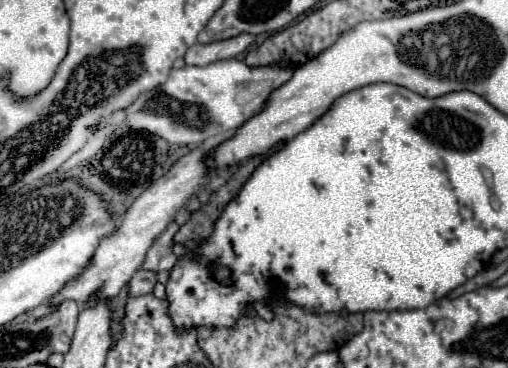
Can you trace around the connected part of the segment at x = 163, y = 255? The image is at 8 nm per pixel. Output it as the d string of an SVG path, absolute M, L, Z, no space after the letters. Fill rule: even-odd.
M171 222L171 226L155 240L155 244L151 246L151 250L147 252L147 258L143 262L145 270L161 272L161 270L171 270L175 266L175 262L179 260L173 254L173 236L177 234L177 230L179 230L179 224Z

